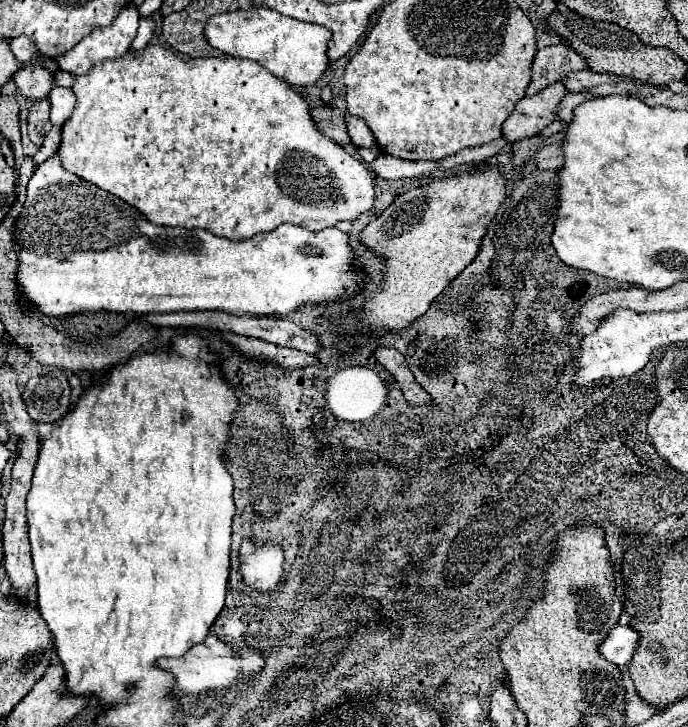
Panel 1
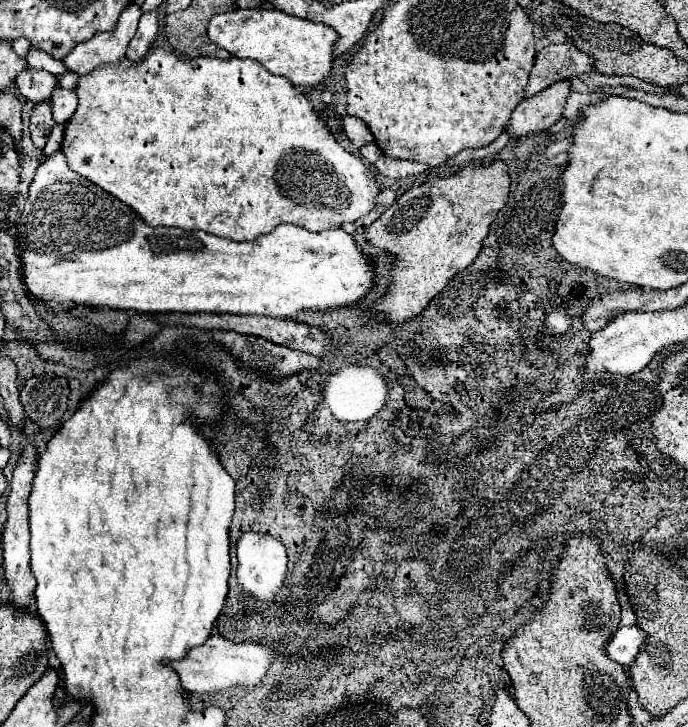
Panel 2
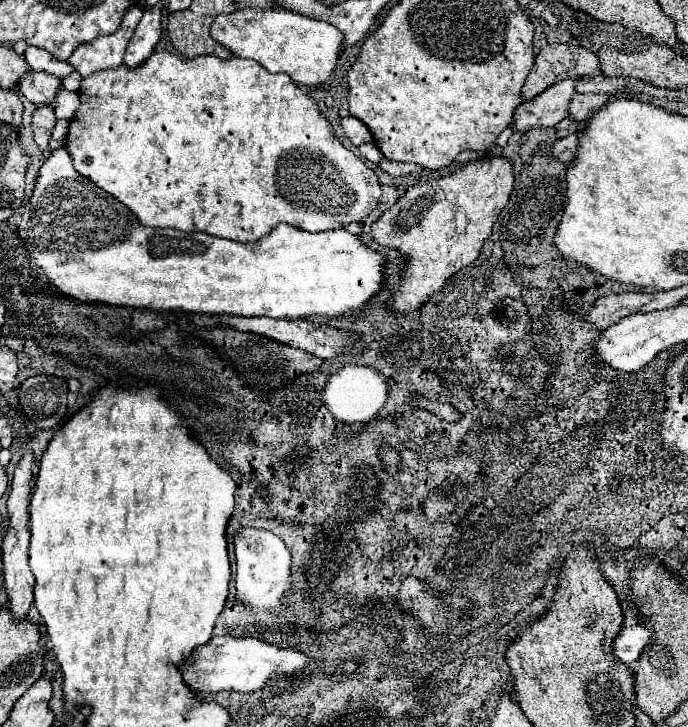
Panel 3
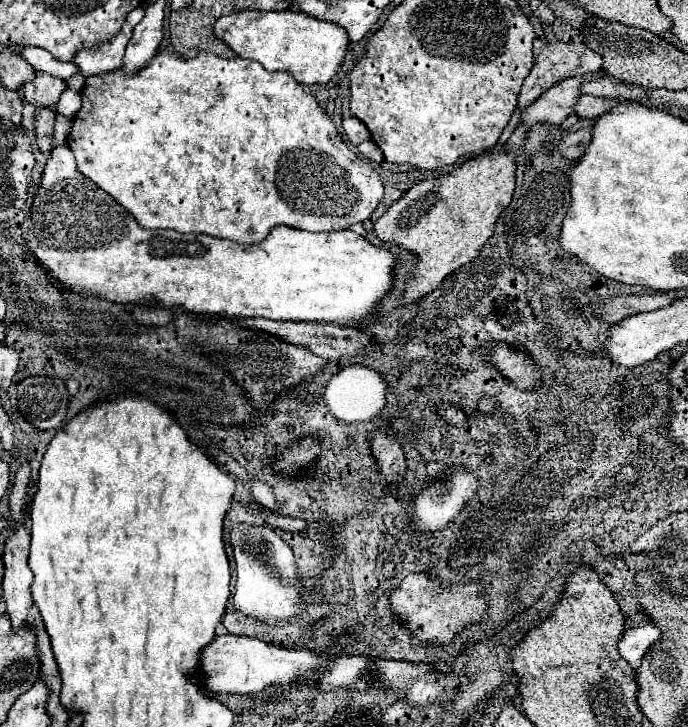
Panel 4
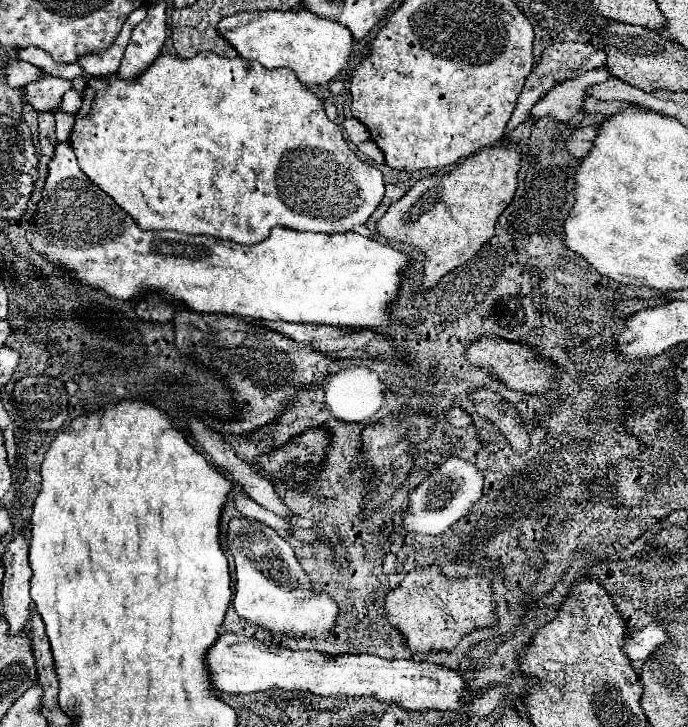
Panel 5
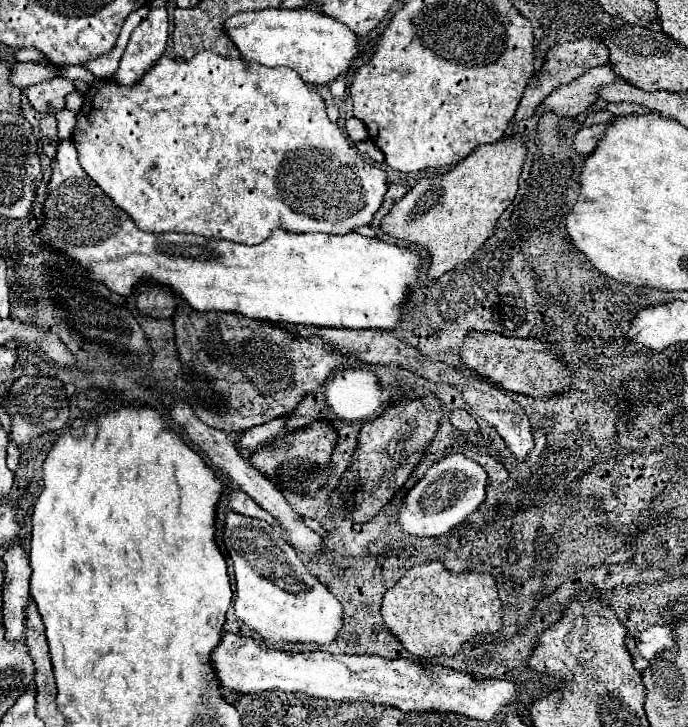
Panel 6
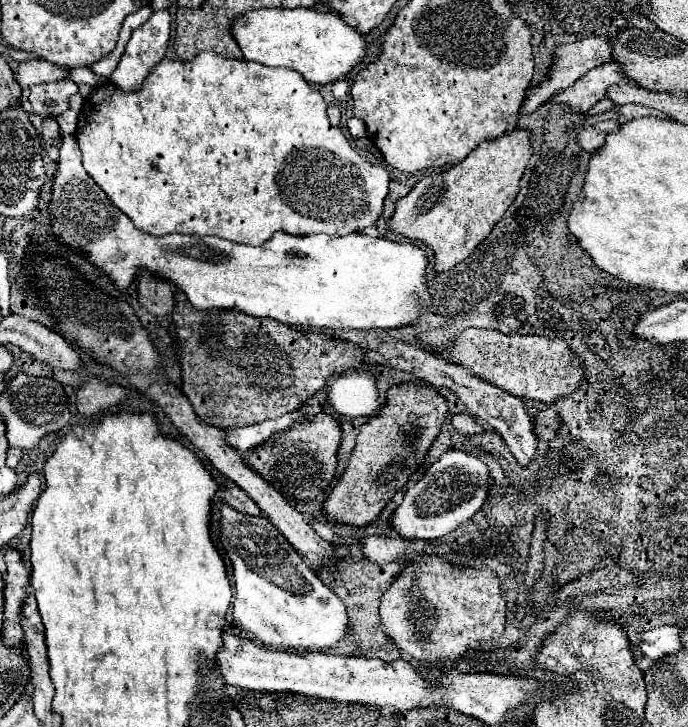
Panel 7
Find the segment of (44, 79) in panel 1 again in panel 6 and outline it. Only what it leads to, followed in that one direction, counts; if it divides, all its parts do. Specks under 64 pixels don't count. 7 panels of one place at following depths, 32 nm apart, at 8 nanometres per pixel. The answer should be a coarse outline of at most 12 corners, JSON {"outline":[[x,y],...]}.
{"outline":[[52,78],[28,86],[28,100],[40,114],[64,110],[74,84]]}

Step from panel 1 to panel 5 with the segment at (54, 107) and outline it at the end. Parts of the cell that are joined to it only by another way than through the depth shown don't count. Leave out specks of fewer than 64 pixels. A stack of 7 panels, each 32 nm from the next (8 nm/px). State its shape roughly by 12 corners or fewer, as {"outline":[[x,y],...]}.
{"outline":[[76,90],[62,96],[60,112],[76,114],[82,106],[82,96]]}

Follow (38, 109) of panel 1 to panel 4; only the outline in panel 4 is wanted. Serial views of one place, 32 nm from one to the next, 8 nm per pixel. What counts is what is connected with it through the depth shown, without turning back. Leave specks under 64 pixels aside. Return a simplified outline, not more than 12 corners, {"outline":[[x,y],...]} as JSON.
{"outline":[[54,110],[34,116],[36,142],[44,156],[52,152]]}

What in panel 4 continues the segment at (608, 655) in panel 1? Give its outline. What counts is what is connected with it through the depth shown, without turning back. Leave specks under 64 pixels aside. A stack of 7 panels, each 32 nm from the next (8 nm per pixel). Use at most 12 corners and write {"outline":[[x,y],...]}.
{"outline":[[626,622],[618,652],[636,670],[660,630]]}

